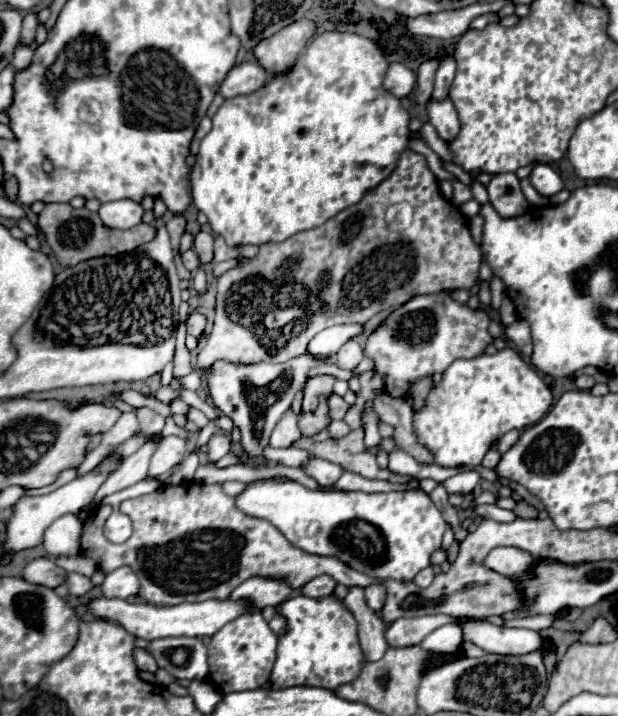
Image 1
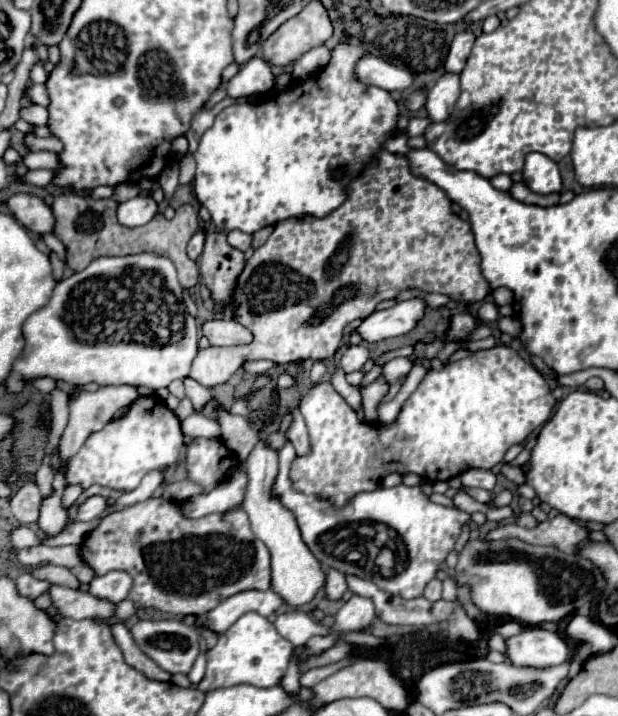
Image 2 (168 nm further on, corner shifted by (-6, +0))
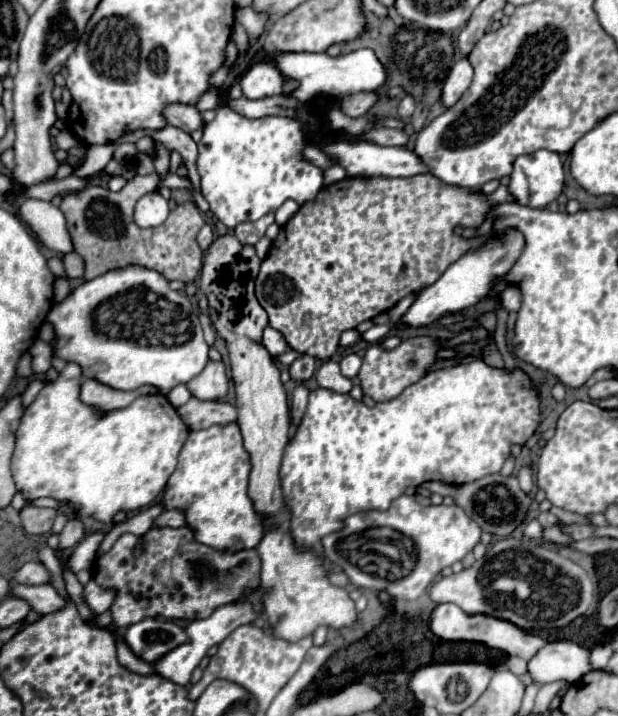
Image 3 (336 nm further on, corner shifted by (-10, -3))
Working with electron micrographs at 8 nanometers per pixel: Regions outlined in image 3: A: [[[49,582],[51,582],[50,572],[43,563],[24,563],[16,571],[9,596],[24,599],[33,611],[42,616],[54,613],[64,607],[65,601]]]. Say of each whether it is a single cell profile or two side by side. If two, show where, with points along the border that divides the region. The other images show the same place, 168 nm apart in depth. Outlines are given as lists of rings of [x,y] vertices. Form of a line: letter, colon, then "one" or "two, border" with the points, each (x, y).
A: two, border (13, 581), (23, 584), (48, 583)

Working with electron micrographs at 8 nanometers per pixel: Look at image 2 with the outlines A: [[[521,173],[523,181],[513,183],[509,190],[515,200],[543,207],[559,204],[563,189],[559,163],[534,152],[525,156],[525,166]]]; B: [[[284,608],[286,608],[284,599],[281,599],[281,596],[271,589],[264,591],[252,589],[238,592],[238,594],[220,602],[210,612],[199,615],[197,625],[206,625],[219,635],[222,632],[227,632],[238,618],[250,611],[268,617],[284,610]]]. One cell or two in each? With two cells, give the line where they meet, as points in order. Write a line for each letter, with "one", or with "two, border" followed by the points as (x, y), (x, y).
A: two, border (523, 180), (537, 193), (559, 193)
B: one

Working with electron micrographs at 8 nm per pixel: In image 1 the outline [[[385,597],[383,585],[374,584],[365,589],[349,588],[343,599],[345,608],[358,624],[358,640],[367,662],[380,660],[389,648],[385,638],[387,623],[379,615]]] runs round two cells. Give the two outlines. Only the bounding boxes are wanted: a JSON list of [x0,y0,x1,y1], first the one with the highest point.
[[364,584,386,613],[343,588,389,662]]

